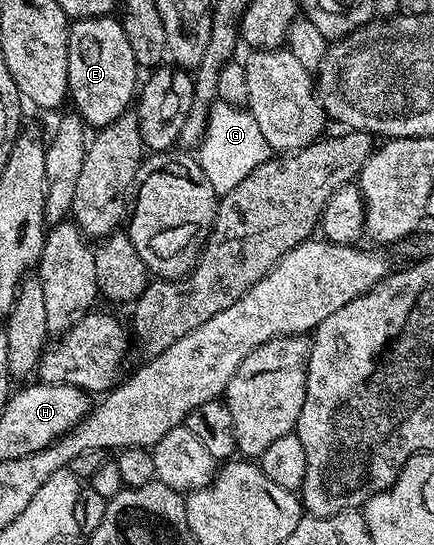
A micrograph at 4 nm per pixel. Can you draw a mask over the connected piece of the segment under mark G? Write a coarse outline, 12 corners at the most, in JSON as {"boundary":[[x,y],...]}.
{"boundary":[[220,100],[197,147],[219,197],[272,155],[248,108]]}

